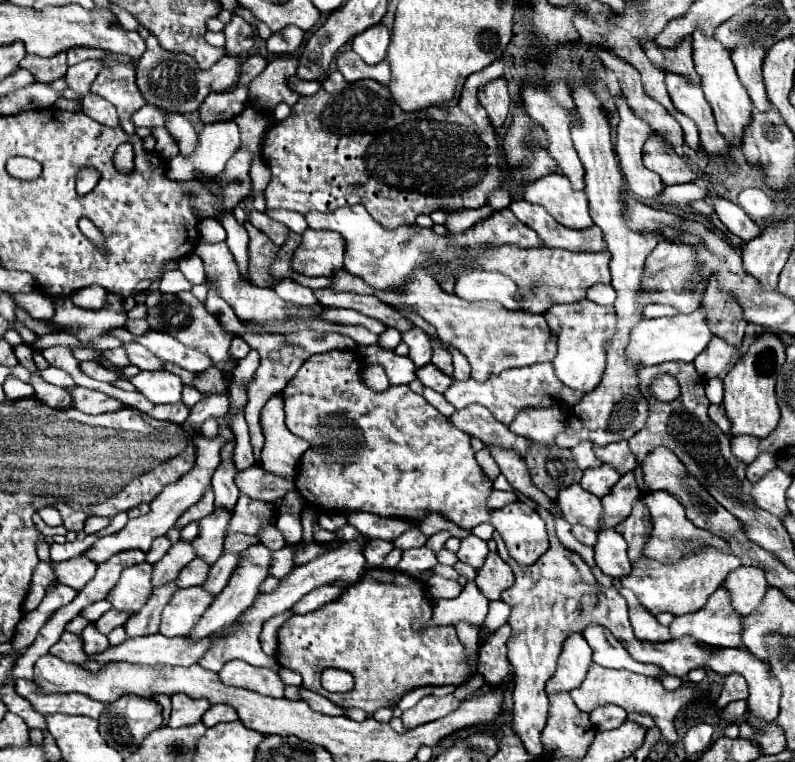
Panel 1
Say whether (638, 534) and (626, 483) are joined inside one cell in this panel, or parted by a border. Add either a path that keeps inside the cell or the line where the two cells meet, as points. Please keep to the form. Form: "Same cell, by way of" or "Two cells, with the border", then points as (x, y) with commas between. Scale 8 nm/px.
Two cells, with the border (615, 528), (619, 523), (621, 523), (621, 521), (624, 521), (626, 518), (629, 518), (634, 502), (637, 501), (637, 499), (641, 496), (640, 490)

